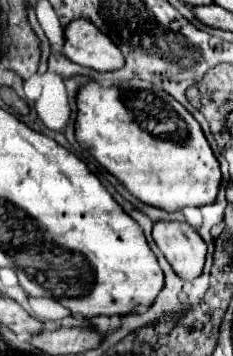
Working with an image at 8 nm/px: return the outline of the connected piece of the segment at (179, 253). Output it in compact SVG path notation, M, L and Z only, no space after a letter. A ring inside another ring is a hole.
M154 222L152 238L178 276L196 278L202 274L206 242L186 222Z

